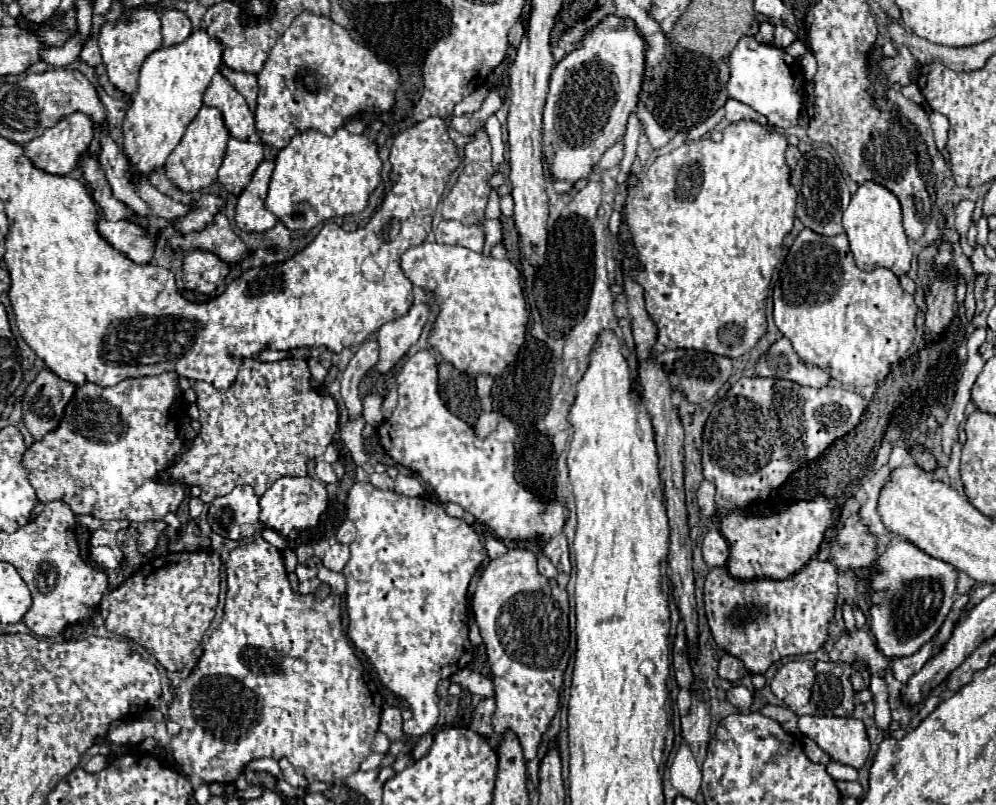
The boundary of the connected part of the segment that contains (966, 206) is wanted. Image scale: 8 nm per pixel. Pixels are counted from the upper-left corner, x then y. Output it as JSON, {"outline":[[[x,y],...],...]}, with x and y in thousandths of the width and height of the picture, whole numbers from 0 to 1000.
{"outline":[[[966,248],[962,256],[960,256],[960,286],[964,291],[964,303],[966,303],[966,311],[968,316],[974,320],[976,318],[976,306],[972,303],[972,296],[970,296],[970,288],[972,288],[972,281],[976,276],[976,261],[978,261],[978,251],[976,248]]]}

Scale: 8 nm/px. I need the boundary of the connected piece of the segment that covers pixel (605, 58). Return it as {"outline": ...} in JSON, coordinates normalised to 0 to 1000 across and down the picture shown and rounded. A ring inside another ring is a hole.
{"outline":[[[608,20],[588,40],[582,60],[558,80],[546,134],[546,191],[554,221],[570,226],[590,221],[604,191],[627,169],[629,149],[641,129],[645,94],[647,50],[633,25],[620,20]]]}

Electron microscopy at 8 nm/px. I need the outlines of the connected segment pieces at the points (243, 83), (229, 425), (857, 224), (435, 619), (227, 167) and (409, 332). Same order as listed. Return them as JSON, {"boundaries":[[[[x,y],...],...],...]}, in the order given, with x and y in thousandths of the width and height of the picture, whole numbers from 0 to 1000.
{"boundaries":[[[[221,82],[221,89],[229,97],[229,102],[247,122],[249,132],[253,134],[253,139],[257,137],[257,109],[259,109],[259,99],[255,92],[243,92],[243,89],[235,89],[227,82]]],[[[245,447],[237,475],[229,484],[217,484],[209,475],[197,475],[197,504],[201,509],[203,534],[195,544],[193,557],[171,579],[163,594],[181,596],[189,604],[201,604],[203,624],[213,624],[231,614],[237,604],[253,604],[263,616],[283,591],[307,591],[309,574],[321,569],[339,534],[339,507],[333,492],[325,494],[311,480],[311,457],[307,447],[281,447],[261,450]]],[[[867,226],[861,239],[855,243],[853,256],[847,261],[845,278],[853,301],[853,311],[857,316],[859,330],[863,335],[878,335],[878,333],[892,333],[900,343],[906,343],[914,333],[916,311],[912,306],[908,283],[906,283],[906,263],[902,246],[882,231],[878,226]]],[[[357,599],[353,604],[353,609],[349,611],[349,621],[347,621],[347,639],[357,653],[357,671],[351,676],[353,691],[351,691],[349,701],[343,708],[343,713],[347,716],[347,755],[349,755],[349,768],[351,768],[349,793],[371,820],[371,825],[380,835],[382,847],[392,860],[396,860],[398,865],[402,865],[402,867],[406,867],[410,872],[410,880],[414,882],[414,894],[406,897],[406,917],[408,917],[408,922],[412,922],[416,927],[426,912],[430,912],[430,909],[434,909],[438,904],[438,897],[440,897],[440,862],[438,862],[438,855],[440,855],[440,850],[446,842],[452,842],[460,832],[468,830],[472,825],[472,820],[474,820],[474,800],[470,795],[470,778],[468,778],[468,773],[470,773],[468,738],[470,738],[470,725],[472,725],[476,711],[480,708],[482,698],[488,693],[488,683],[486,683],[486,676],[482,673],[480,663],[466,646],[452,643],[446,636],[446,631],[436,626],[434,621],[430,621],[426,616],[410,619],[410,616],[398,614],[398,611],[392,611],[392,609],[380,609],[371,599]]],[[[229,174],[225,201],[219,211],[219,226],[233,241],[241,241],[245,231],[253,224],[257,206],[265,199],[265,184],[261,176],[249,174]]],[[[416,378],[406,393],[386,402],[380,410],[382,447],[376,455],[378,462],[390,462],[410,437],[410,432],[420,425],[430,400],[430,390],[430,378]]]]}

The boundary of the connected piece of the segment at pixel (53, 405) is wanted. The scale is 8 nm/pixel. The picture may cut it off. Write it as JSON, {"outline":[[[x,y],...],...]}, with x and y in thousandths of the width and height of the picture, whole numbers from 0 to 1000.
{"outline":[[[46,457],[36,467],[36,472],[26,482],[26,489],[22,494],[24,527],[34,547],[44,544],[44,539],[60,529],[64,507],[72,497],[74,487],[76,480],[72,475],[58,470]]]}

